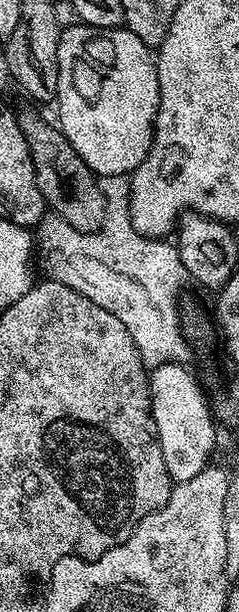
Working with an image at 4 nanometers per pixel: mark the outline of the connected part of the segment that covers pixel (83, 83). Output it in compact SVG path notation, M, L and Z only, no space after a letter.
M79 22L61 29L58 38L58 117L56 123L64 138L80 154L95 176L129 177L144 162L154 137L154 119L158 113L158 65L155 53L124 26L103 30Z

